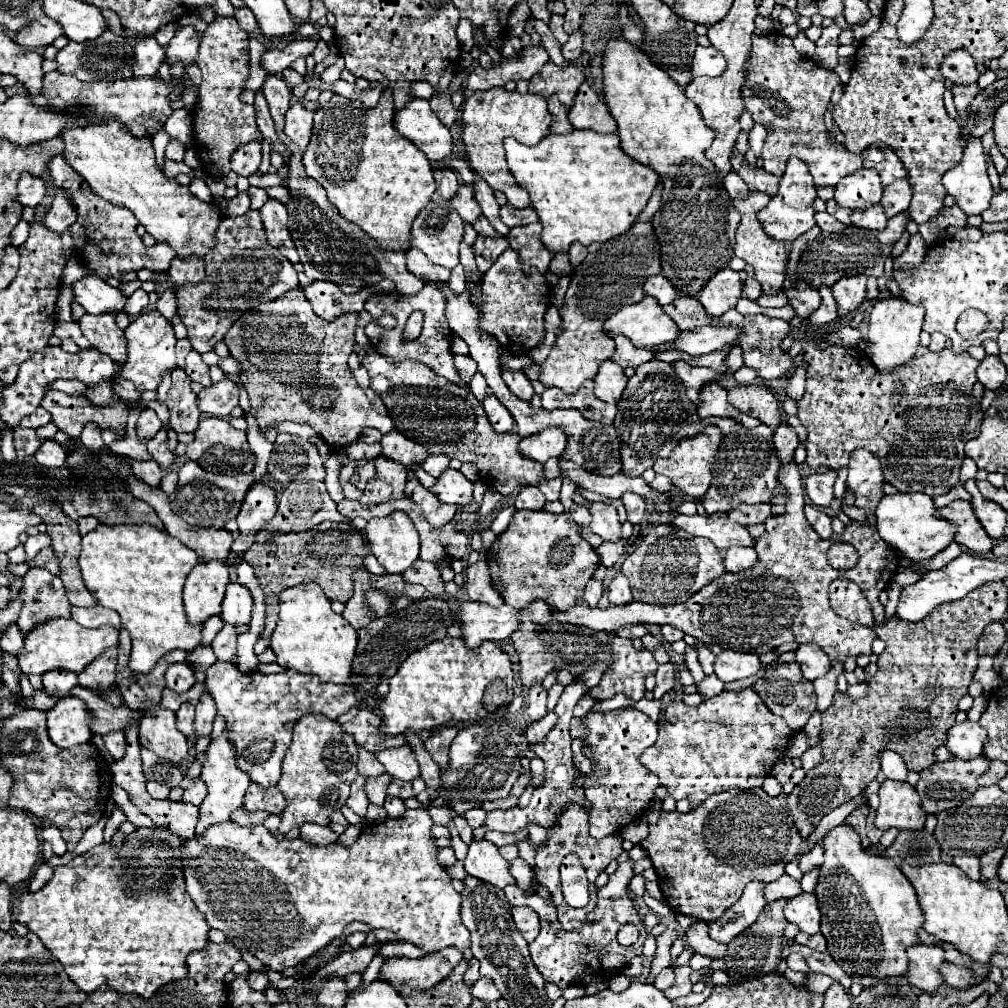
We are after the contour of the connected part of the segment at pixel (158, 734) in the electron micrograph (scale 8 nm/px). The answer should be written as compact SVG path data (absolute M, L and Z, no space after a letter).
M151 706L143 712L139 722L139 744L175 764L189 752L187 738L175 726L175 712L161 706Z

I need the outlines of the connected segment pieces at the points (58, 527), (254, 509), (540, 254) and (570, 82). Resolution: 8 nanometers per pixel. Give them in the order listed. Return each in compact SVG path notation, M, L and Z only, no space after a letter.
M37 504L33 506L33 514L43 518L43 524L47 526L51 548L59 556L59 578L63 580L69 602L73 606L85 608L95 606L93 594L89 594L89 590L83 586L81 570L77 566L77 558L81 552L81 536L77 522L71 520L57 504Z
M261 482L255 484L241 506L241 512L237 516L239 532L241 534L257 534L277 512L277 498L275 490L269 488L269 484Z
M537 222L529 226L517 226L509 234L509 244L519 254L521 264L535 266L541 274L545 274L555 254L543 246L539 234L541 234L541 224Z
M551 60L529 80L529 92L539 94L543 98L549 98L551 94L557 94L561 104L567 108L573 106L575 94L579 86L585 82L583 72L577 66L561 68L553 64Z

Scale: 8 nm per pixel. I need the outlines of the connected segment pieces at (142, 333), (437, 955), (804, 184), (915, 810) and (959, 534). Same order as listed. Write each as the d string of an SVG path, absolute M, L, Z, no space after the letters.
M149 310L139 314L129 328L125 330L127 336L127 344L129 344L129 360L127 364L121 368L121 376L135 382L139 392L145 390L155 390L163 378L165 372L175 370L175 334L173 334L173 326L169 324L169 320L165 320L157 310Z
M443 948L431 952L425 958L389 958L381 968L381 980L391 986L411 986L419 990L433 988L437 982L449 976L449 972L461 962L463 952L457 948Z
M795 156L789 158L787 162L787 170L781 178L779 184L779 192L777 196L773 196L767 204L765 210L761 210L757 214L761 228L765 230L765 234L773 240L783 240L783 242L793 242L795 238L799 238L801 234L805 234L807 230L811 230L815 226L815 210L813 210L813 200L815 200L815 184L813 184L813 176L809 174L805 162L797 160Z
M885 780L879 788L881 806L877 808L875 826L879 830L921 830L925 826L925 812L921 810L921 798L907 782Z
M963 500L951 502L949 506L941 508L941 516L953 522L957 544L965 546L975 554L991 552L993 540L985 534L983 526L977 522L977 516L973 516L973 508L969 506L969 502L963 502Z

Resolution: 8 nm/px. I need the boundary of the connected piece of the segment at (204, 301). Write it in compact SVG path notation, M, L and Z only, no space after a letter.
M249 210L240 216L225 216L221 220L221 242L217 230L217 246L207 254L207 274L205 280L193 286L175 288L177 294L177 314L187 326L189 342L199 352L211 352L213 346L223 340L225 332L233 322L257 304L271 302L285 294L287 290L301 288L297 282L297 272L291 262L281 256L281 252L269 246L259 210Z

